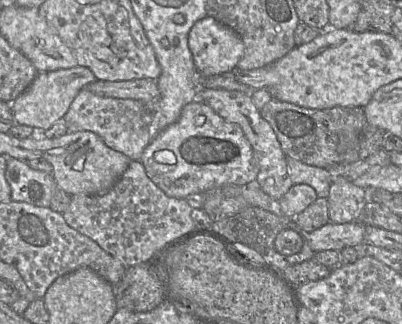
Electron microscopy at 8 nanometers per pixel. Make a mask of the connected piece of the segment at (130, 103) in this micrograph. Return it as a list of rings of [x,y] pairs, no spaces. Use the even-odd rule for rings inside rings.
[[[84,87],[73,100],[64,120],[68,133],[91,131],[111,149],[141,160],[142,153],[151,142],[152,105],[134,99],[118,99],[96,95]]]

